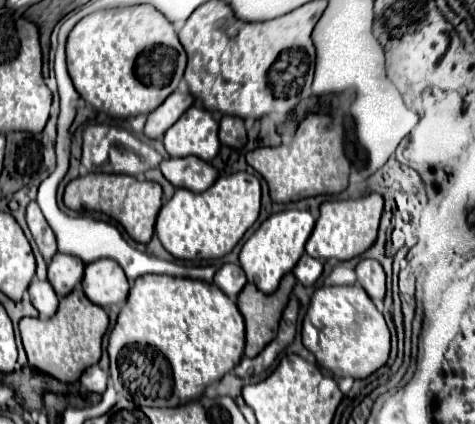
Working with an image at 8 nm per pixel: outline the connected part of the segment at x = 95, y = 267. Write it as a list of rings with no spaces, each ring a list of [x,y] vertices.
[[[102,258],[102,260],[86,264],[82,286],[84,286],[86,296],[98,306],[106,306],[106,304],[124,306],[126,304],[128,278],[122,272],[120,264],[110,258]]]

